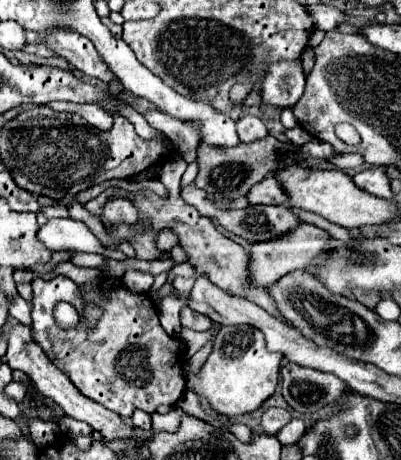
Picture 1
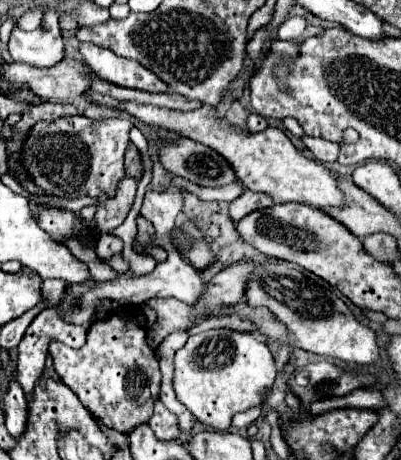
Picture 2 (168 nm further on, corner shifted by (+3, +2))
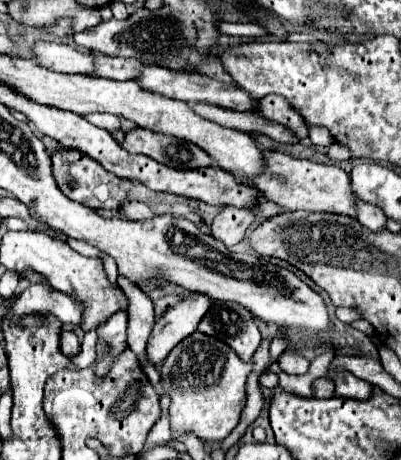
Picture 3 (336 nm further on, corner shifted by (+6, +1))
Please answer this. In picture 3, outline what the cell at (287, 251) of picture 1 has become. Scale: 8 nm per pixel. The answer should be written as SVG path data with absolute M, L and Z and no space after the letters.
M190 294L186 300L172 306L156 324L148 338L148 360L152 364L162 362L168 352L186 336L196 332L196 326L210 310L212 300L208 294Z

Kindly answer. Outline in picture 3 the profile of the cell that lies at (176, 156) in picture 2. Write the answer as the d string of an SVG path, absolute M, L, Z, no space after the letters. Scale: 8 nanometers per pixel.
M134 128L132 132L128 132L122 148L130 150L132 154L150 156L160 164L176 170L198 170L212 164L212 158L202 148L186 140L178 140L144 128Z

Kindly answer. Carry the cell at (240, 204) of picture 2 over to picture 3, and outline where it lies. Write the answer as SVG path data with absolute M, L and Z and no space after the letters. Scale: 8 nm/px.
M224 206L224 210L214 218L210 226L210 234L222 240L226 246L234 246L244 238L248 226L254 220L256 220L256 214L252 208Z

